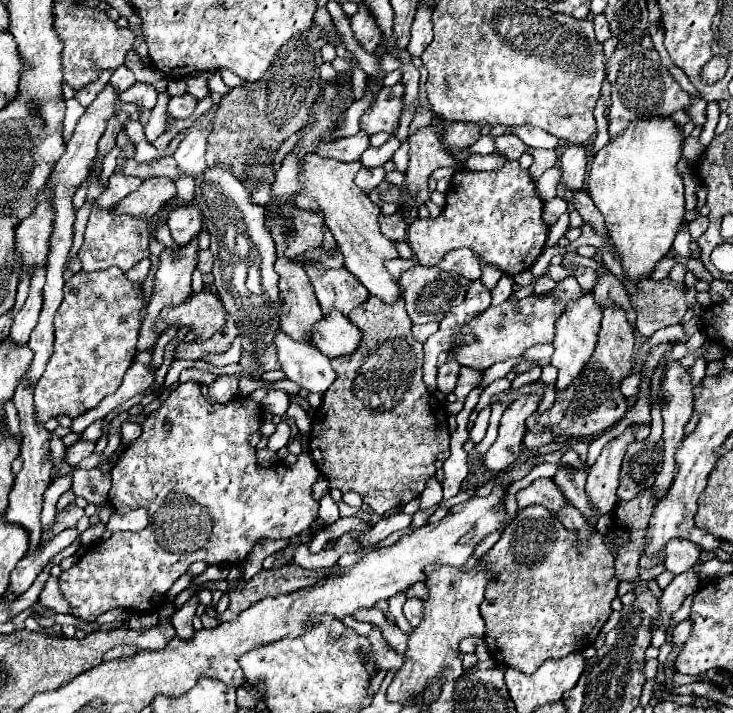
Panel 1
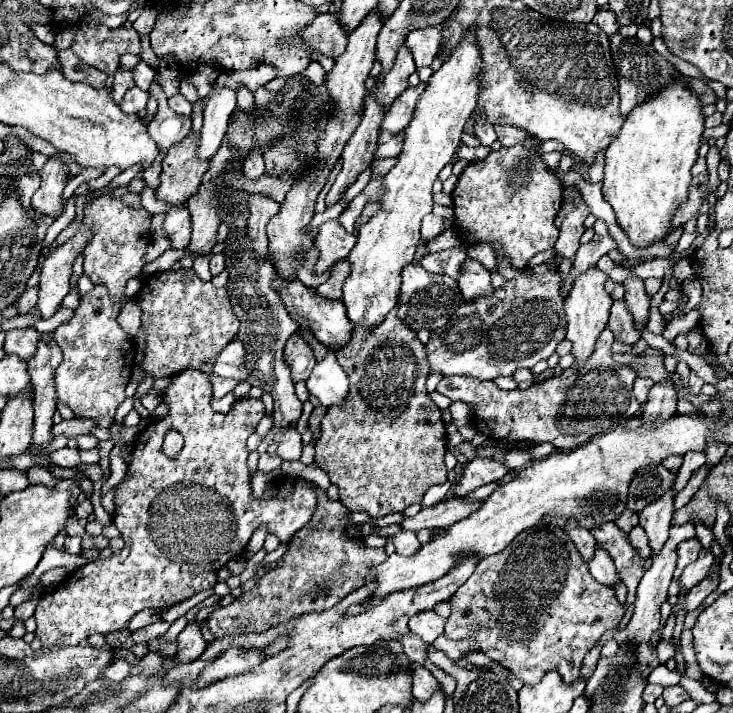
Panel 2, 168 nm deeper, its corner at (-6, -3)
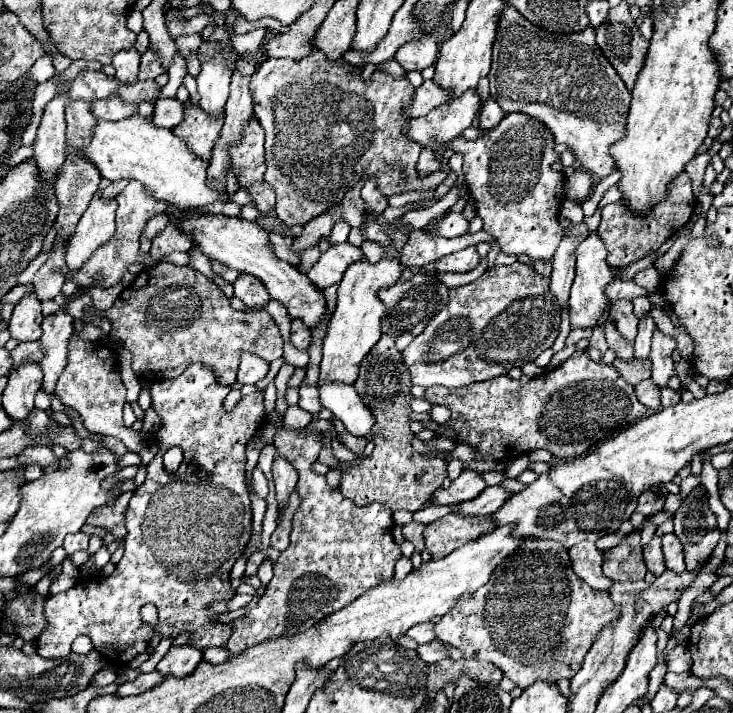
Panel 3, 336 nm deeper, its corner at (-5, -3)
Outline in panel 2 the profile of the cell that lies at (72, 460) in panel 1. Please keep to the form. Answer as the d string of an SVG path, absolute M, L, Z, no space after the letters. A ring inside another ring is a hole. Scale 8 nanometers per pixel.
M64 447L64 449L58 449L58 451L52 451L52 463L58 465L58 467L78 467L80 465L78 449Z

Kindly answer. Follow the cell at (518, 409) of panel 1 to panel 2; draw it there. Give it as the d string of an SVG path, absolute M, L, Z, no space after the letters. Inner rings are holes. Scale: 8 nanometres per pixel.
M472 459L470 463L466 463L466 467L462 471L462 475L454 487L454 495L466 497L486 483L500 481L506 473L508 473L508 467L502 463L496 463L494 459Z

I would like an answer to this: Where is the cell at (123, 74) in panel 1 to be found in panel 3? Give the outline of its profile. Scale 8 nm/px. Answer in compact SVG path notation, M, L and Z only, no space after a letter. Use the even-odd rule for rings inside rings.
M147 49L141 55L141 65L139 65L139 81L151 81L155 77L159 77L161 73L165 73L165 69L161 67L161 61L155 57L155 53L151 49Z

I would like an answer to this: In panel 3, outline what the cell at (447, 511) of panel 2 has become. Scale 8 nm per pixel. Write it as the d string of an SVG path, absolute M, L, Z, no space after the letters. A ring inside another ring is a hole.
M499 485L487 487L477 499L459 503L453 513L461 515L461 517L485 517L485 515L491 515L491 511L495 511L499 505L503 505L503 499L507 495L511 495L511 493Z

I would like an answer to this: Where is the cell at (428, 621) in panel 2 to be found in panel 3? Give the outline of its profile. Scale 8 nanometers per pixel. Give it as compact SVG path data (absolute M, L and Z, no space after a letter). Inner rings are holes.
M433 621L419 623L419 625L411 627L411 631L407 631L407 635L411 639L415 639L417 643L431 643L435 639L435 623Z

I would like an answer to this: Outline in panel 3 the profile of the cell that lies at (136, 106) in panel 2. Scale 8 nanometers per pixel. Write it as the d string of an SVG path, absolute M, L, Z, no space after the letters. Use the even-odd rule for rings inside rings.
M109 95L105 99L99 99L93 103L93 115L97 119L107 119L107 121L121 121L131 115L137 115L139 103L127 103L119 95Z

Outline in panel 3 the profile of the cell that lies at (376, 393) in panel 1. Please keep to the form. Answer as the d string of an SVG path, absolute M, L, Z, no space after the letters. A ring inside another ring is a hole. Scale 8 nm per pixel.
M383 335L379 343L375 343L375 347L367 353L363 363L359 365L359 377L353 387L357 389L359 397L375 417L375 425L371 429L375 449L361 463L341 463L333 457L331 433L325 431L321 433L323 449L317 461L329 465L329 469L341 471L339 489L343 497L351 499L355 505L381 503L391 511L397 509L405 509L411 513L419 511L445 481L447 463L443 459L423 457L411 445L411 439L415 437L415 433L409 429L413 383L411 383L411 373L403 361L401 351L397 351L393 337Z

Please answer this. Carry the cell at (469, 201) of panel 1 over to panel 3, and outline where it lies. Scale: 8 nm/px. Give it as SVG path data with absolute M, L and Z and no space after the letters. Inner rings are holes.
M509 113L495 129L485 131L483 137L475 141L457 137L449 143L449 147L455 147L463 155L465 181L469 187L469 195L475 201L475 211L483 219L483 229L497 237L503 251L511 255L525 253L531 259L553 259L553 253L563 237L563 227L559 225L557 217L559 207L565 201L565 175L551 169L559 155L553 151L553 135L547 131L547 127L523 113Z

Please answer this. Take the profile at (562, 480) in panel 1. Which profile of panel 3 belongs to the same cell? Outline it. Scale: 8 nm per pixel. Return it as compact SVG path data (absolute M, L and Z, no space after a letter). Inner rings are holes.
M631 531L621 537L619 545L603 551L603 573L613 581L641 581L647 567L641 553L641 535Z

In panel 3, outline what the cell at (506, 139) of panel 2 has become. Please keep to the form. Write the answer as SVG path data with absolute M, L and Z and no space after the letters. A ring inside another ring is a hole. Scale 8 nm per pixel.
M487 99L487 103L483 105L483 111L481 111L481 117L479 117L479 127L485 131L495 129L499 119L503 119L503 117L505 117L505 113L499 109L499 105L493 99Z

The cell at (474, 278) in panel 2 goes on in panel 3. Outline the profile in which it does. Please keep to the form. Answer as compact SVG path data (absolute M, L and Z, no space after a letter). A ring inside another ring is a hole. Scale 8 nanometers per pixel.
M467 247L463 251L457 251L457 253L451 253L447 257L441 257L437 261L437 269L439 273L445 273L445 271L451 271L451 273L467 273L471 269L475 269L479 265L479 255L475 251L475 247Z

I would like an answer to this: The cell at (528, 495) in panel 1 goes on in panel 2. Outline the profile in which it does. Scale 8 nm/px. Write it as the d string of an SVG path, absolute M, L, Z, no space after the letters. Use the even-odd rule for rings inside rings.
M570 521L570 523L564 527L564 531L566 531L568 537L574 541L574 545L576 545L576 549L580 551L584 563L588 563L588 561L594 557L594 551L596 551L596 539L592 537L592 533L586 531L586 529L582 529L582 527L578 527L574 521Z

